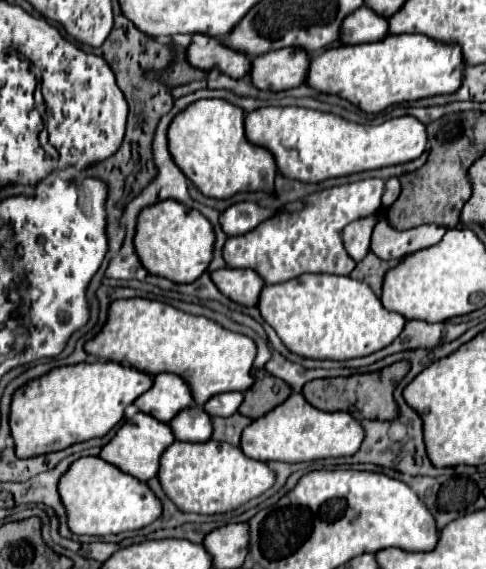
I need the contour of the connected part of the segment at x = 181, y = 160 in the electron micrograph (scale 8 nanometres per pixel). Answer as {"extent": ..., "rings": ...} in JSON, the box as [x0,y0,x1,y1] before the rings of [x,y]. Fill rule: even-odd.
{"extent":[169,99,277,199],"rings":[[[199,99],[191,103],[185,111],[181,111],[169,125],[169,151],[187,179],[207,197],[215,199],[229,199],[241,191],[273,191],[273,181],[277,177],[277,163],[273,153],[261,145],[255,145],[245,135],[243,125],[245,113],[241,107],[225,101],[225,99]]]}

